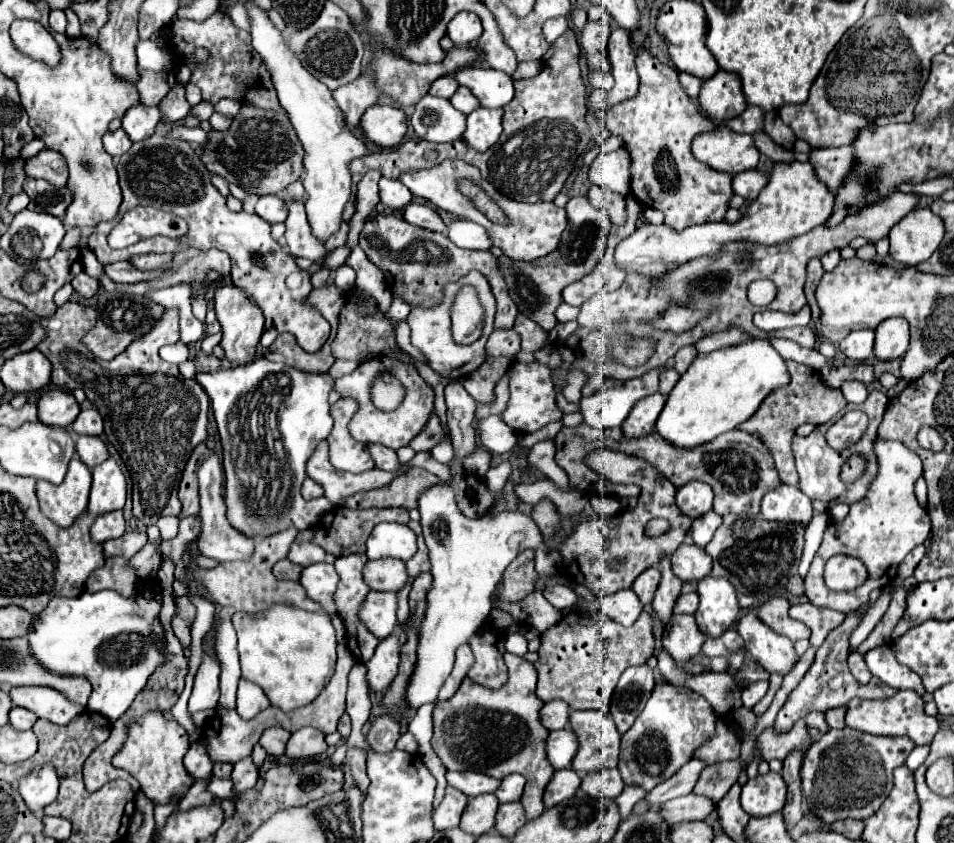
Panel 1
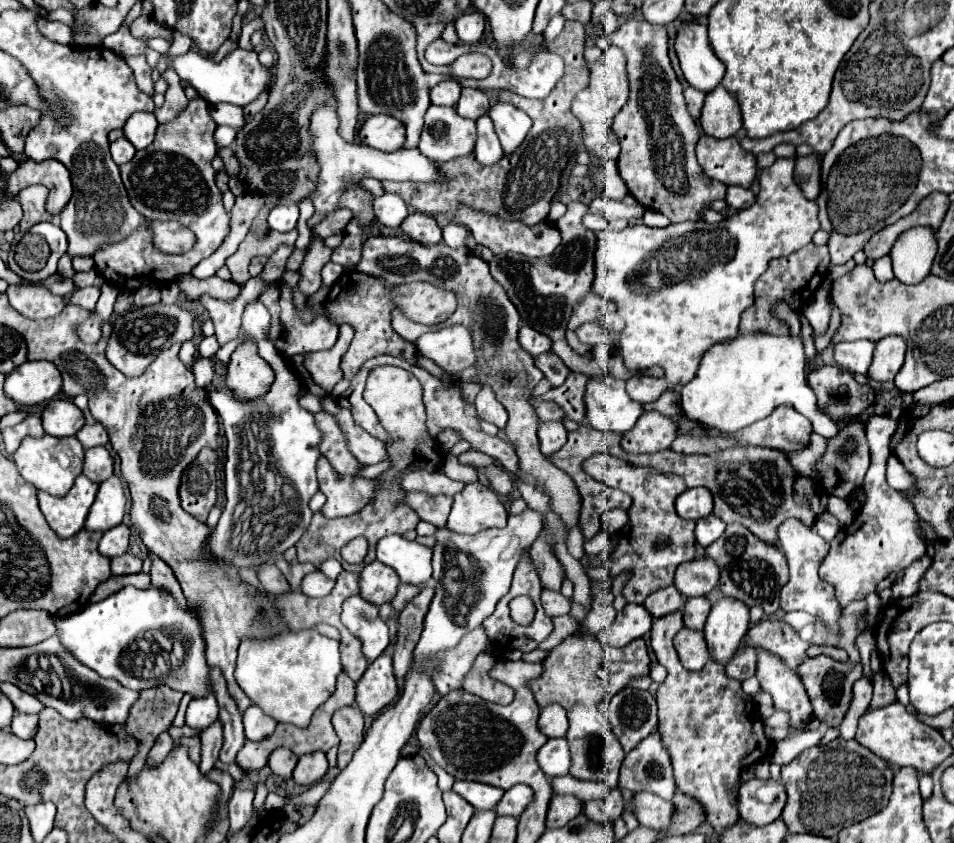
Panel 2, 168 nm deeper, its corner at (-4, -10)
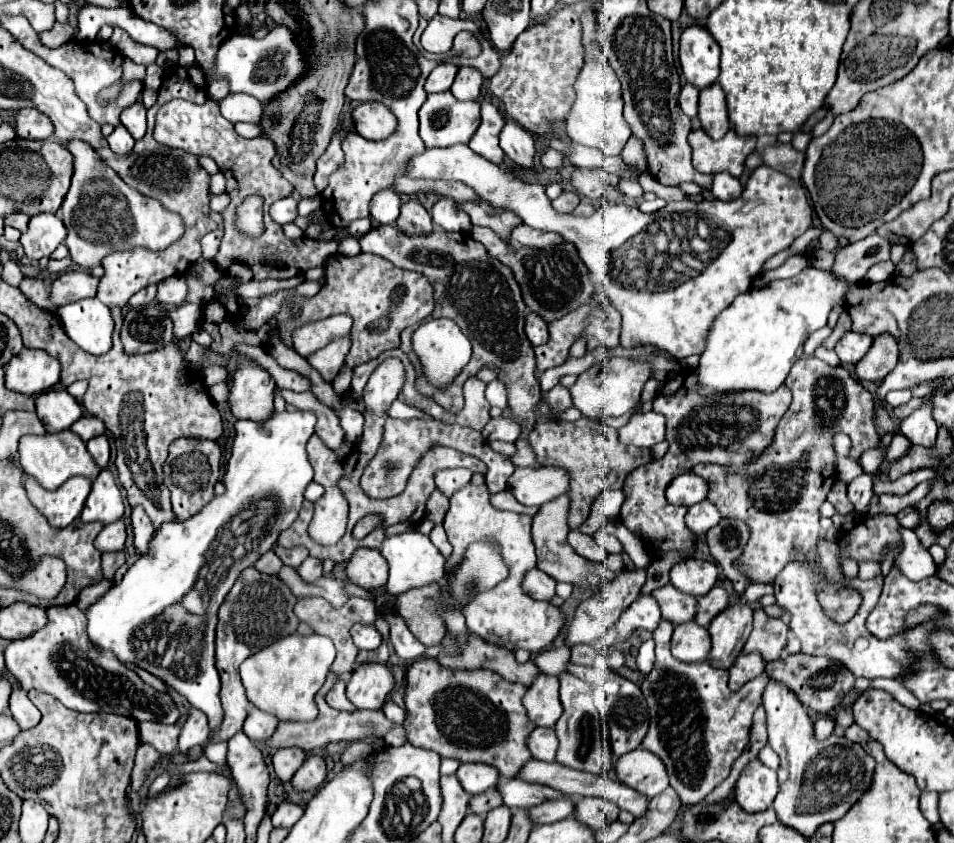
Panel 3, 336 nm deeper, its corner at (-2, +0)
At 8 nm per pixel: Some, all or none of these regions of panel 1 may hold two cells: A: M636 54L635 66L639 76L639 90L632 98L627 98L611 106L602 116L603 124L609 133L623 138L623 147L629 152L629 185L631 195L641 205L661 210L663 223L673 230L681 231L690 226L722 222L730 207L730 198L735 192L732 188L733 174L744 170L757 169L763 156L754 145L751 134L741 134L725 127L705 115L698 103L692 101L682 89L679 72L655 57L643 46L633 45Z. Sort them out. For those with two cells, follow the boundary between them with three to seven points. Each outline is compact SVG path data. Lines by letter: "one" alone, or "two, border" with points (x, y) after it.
A: two, border (718, 123), (713, 130), (700, 133), (691, 142), (691, 151), (710, 168), (732, 175)

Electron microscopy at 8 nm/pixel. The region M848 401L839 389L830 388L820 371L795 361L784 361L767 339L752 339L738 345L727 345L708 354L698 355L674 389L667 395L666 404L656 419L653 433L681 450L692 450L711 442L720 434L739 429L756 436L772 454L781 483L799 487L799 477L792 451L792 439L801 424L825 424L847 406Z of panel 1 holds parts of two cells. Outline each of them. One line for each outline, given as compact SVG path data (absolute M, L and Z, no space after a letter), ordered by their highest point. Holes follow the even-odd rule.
M752 339L698 355L667 395L653 433L678 449L695 449L720 434L739 429L755 414L768 394L788 383L785 361L767 339Z
M787 360L785 364L789 373L788 385L781 386L780 389L768 394L755 414L752 414L747 422L743 422L739 430L756 436L764 443L773 456L781 483L799 487L799 477L792 451L792 439L796 435L796 429L801 424L810 423L818 426L831 421L847 406L848 401L839 389L830 388L824 382L820 371L795 361Z

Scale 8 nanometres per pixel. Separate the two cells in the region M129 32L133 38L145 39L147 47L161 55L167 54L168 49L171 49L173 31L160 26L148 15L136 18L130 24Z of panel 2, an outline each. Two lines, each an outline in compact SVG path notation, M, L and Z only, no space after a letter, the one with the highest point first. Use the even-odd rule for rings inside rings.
M148 15L136 18L130 24L129 32L136 39L146 40L147 38L161 37L167 39L169 43L173 41L173 31L160 26Z
M161 37L147 38L146 45L148 48L151 48L151 50L154 50L161 55L167 54L168 49L171 49L171 43L169 43L167 39Z

